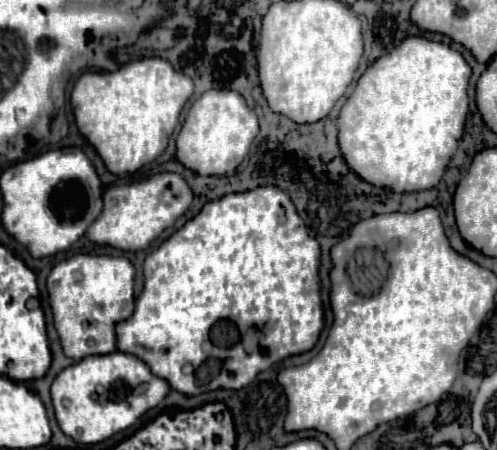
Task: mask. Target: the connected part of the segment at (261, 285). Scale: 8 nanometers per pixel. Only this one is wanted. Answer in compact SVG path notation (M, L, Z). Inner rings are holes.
M262 186L208 202L196 218L186 222L158 250L146 256L144 290L136 300L134 314L116 324L118 350L140 358L156 376L164 378L170 388L186 396L198 396L212 388L242 390L274 362L308 352L318 342L324 326L318 260L318 242L308 236L292 200L280 188ZM252 326L262 332L258 350L250 356L232 352L240 342L234 338L236 332L230 330L246 330Z

